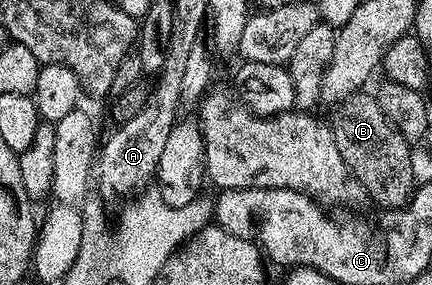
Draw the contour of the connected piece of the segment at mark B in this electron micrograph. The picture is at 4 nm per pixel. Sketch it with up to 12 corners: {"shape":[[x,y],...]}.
{"shape":[[375,95],[335,107],[344,164],[384,210],[413,198],[411,145]]}

